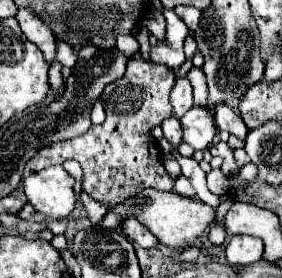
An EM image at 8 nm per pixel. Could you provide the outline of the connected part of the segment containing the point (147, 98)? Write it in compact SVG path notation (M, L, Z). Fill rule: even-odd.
M131 57L125 75L119 81L109 83L103 93L103 109L107 113L105 123L89 127L81 137L53 143L35 153L27 163L31 171L41 171L51 165L61 165L67 159L75 159L83 167L83 191L87 191L97 203L107 209L137 195L141 189L153 187L157 191L171 191L175 179L165 171L161 163L161 151L151 135L153 127L159 127L165 117L173 115L169 91L175 83L175 71L167 65L157 65L141 57Z

